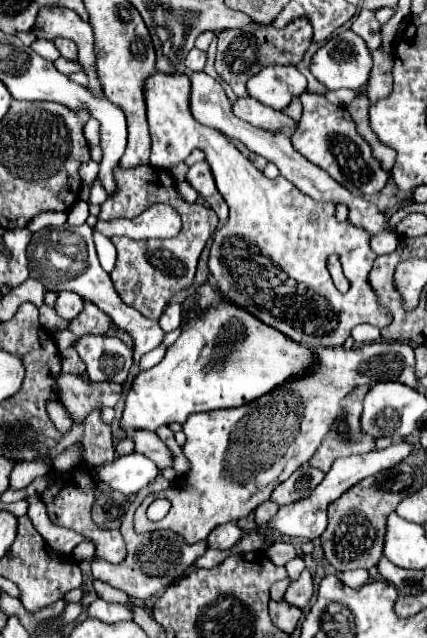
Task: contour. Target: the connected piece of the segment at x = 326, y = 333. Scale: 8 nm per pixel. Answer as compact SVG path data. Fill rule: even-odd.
M156 72L146 82L146 110L148 110L148 126L152 136L152 154L150 164L156 168L174 168L184 162L194 149L200 149L206 154L206 162L216 180L216 188L230 206L230 218L224 226L220 226L214 234L210 248L210 280L212 284L242 308L254 312L254 316L262 318L262 322L278 328L282 334L292 340L308 346L308 348L336 348L342 346L350 336L350 330L358 324L372 324L384 328L390 322L390 312L378 306L376 296L368 284L368 272L376 254L370 248L370 232L354 226L350 220L340 222L336 218L334 202L318 202L304 192L300 192L290 180L278 176L276 180L266 178L260 170L246 160L238 148L224 136L220 130L200 124L190 112L190 78L186 74L162 76ZM338 254L344 266L346 278L350 280L350 290L342 294L330 278L326 268L326 260Z

